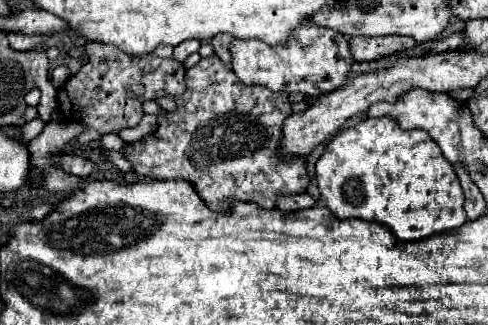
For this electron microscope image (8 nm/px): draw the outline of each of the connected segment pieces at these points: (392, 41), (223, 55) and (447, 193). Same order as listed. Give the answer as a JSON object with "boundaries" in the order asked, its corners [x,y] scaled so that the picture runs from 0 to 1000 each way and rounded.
{"boundaries":[[[[732,111],[732,117],[719,117],[715,135],[727,185],[768,185],[768,178],[842,154],[855,142],[855,129],[842,111],[781,111],[781,117]]],[[[453,105],[453,111],[441,111],[436,123],[432,123],[432,135],[436,135],[436,148],[441,148],[441,166],[453,178],[453,191],[461,197],[461,203],[469,203],[469,185],[473,185],[473,172],[469,172],[469,135],[477,129],[477,117],[473,111],[461,111],[461,105]]],[[[797,357],[752,363],[682,418],[682,431],[666,449],[666,468],[650,492],[645,517],[658,609],[695,677],[740,671],[748,683],[785,689],[826,745],[908,720],[957,683],[941,548],[928,511],[908,486],[900,449],[871,400],[826,400],[814,369]]]]}

